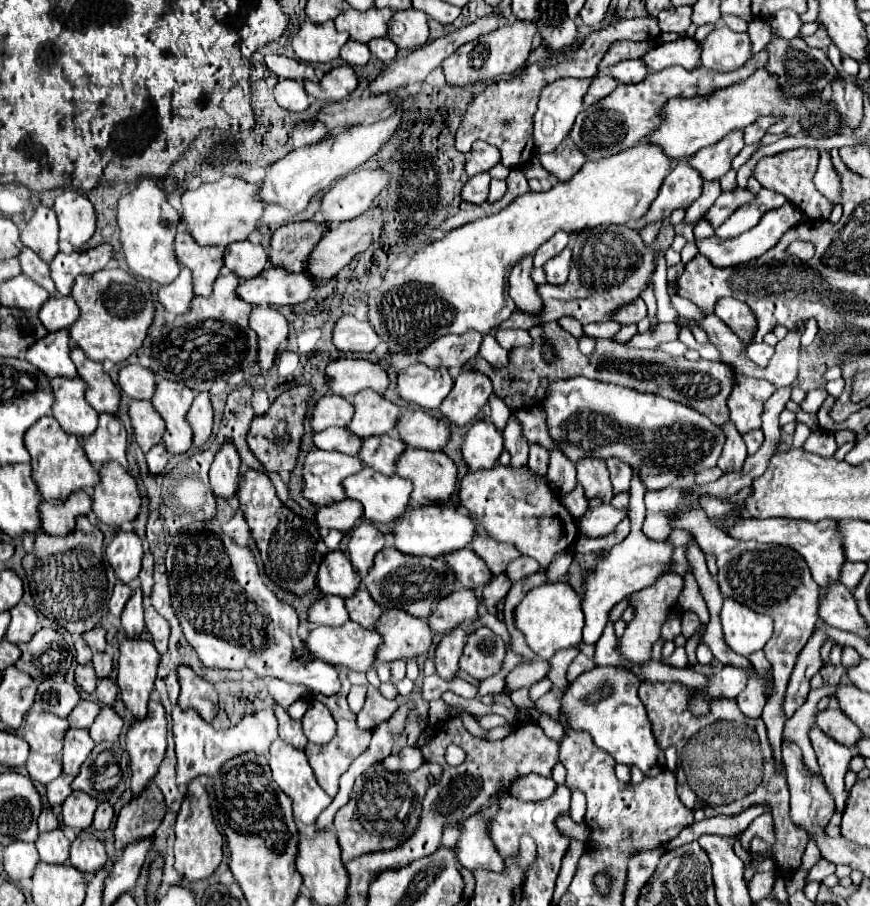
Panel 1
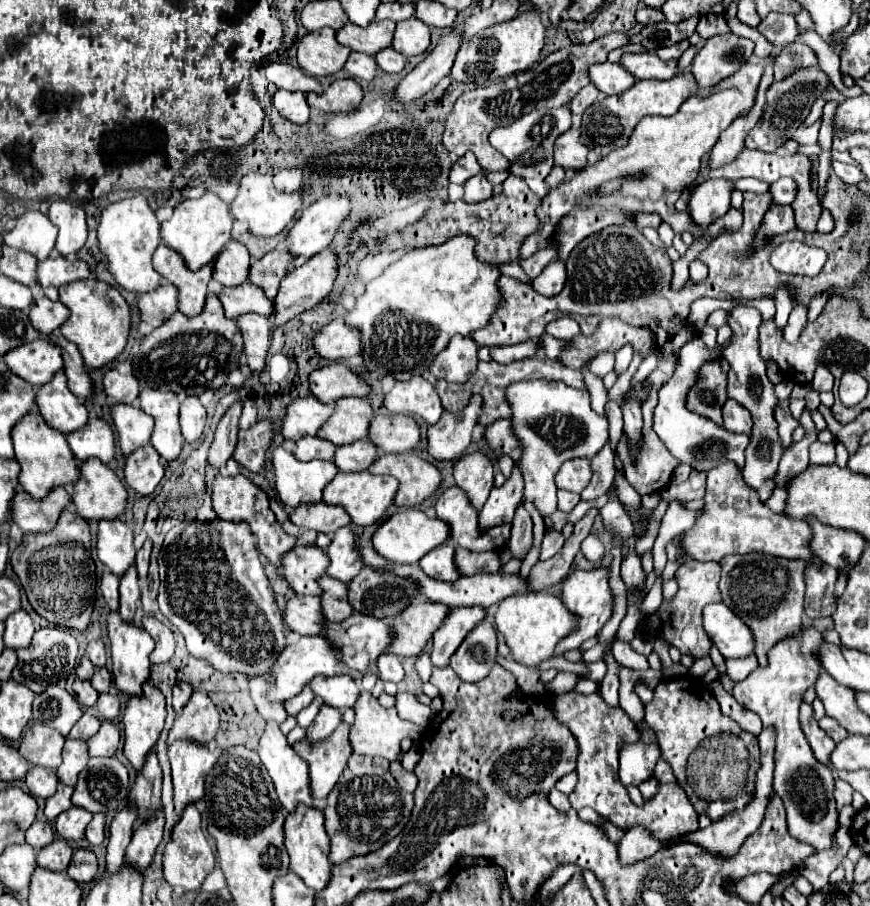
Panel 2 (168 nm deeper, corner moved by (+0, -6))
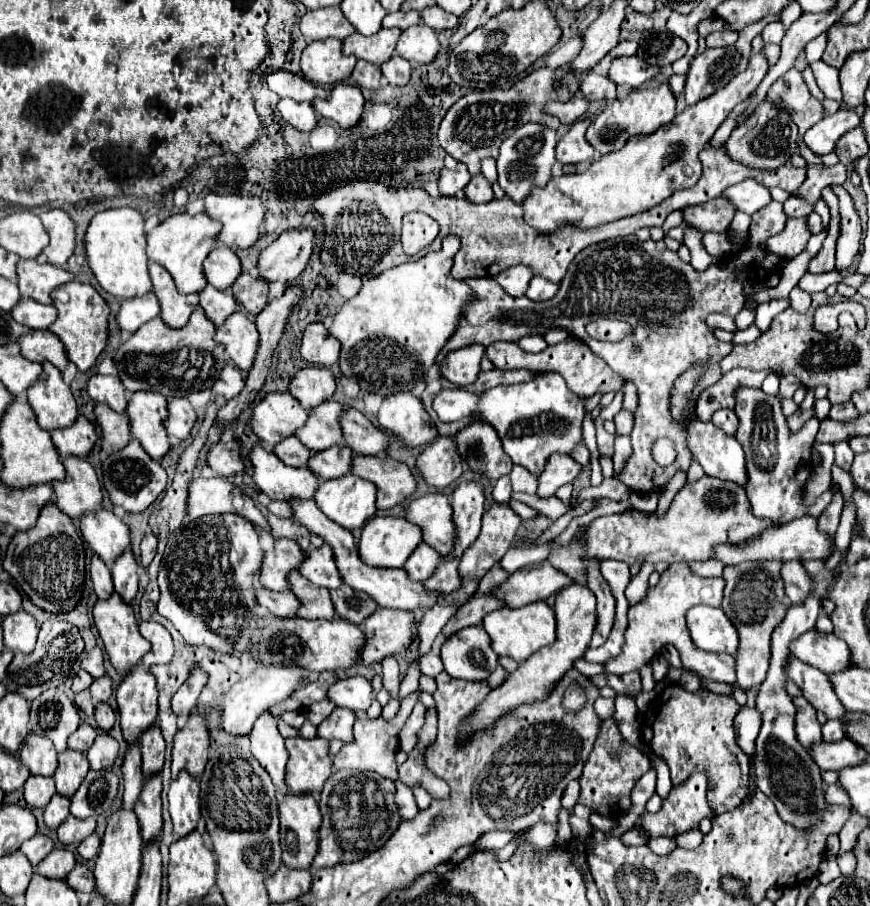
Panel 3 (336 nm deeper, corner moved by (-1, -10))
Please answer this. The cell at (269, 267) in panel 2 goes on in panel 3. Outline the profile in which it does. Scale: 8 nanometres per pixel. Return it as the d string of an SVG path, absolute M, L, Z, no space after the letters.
M242 274L232 286L232 294L248 312L258 314L268 304L268 282L260 276Z

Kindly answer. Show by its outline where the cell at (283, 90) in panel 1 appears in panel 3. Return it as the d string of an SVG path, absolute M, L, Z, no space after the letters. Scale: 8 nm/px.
M280 98L278 110L286 122L290 122L296 130L310 132L316 126L316 112L310 102L296 102L290 98Z

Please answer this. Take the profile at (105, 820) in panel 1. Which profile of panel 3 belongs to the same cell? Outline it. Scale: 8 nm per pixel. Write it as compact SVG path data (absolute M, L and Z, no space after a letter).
M94 832L92 836L88 836L80 846L78 846L78 854L84 858L84 860L92 860L100 850L100 838L98 834Z

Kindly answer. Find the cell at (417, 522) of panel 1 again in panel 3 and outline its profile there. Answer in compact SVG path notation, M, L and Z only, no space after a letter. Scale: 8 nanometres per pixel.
M374 516L362 530L358 550L362 562L368 566L380 566L380 568L402 568L410 554L424 542L420 526L414 526L406 518L396 516Z

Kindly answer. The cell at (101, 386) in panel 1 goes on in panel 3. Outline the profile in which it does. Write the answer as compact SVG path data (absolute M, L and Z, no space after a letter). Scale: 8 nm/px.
M32 330L26 334L26 338L22 338L20 348L22 354L32 362L52 362L60 372L64 372L70 364L60 338L50 330Z

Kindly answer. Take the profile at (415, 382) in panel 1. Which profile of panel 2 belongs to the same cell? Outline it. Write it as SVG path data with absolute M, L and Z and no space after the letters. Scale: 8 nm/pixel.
M413 376L405 382L395 382L393 390L385 396L383 404L391 414L417 414L429 426L435 424L443 414L441 400L433 384L429 384L421 376Z

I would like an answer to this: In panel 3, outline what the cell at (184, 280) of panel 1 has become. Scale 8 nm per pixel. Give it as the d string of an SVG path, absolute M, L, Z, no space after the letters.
M154 292L140 296L140 298L128 298L122 302L120 312L116 316L116 322L126 332L136 332L142 324L150 322L152 318L160 316L160 302Z

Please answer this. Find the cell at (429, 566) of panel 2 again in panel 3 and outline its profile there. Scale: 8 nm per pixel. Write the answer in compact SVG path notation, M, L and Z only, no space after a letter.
M428 544L418 546L418 550L414 550L414 554L408 558L406 562L406 572L410 574L410 578L424 582L426 578L430 578L430 574L434 574L434 570L438 568L442 556Z

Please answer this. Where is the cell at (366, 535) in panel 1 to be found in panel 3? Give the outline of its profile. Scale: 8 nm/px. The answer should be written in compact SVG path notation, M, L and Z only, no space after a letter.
M322 544L320 548L308 552L306 562L300 566L300 572L316 586L324 586L330 590L342 586L342 582L344 582L336 568L330 544Z

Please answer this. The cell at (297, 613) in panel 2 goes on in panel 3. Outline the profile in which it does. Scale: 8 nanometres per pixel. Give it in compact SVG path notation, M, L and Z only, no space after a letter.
M256 586L256 594L258 594L258 604L268 608L274 616L282 620L298 618L296 612L300 608L300 600L294 594L278 594L272 590L262 590L260 586Z

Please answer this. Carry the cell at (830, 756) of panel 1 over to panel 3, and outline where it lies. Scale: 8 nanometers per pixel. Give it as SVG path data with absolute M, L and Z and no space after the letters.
M802 696L794 698L794 704L798 708L798 718L796 718L796 736L798 742L804 748L812 748L814 744L822 742L822 726L816 720L816 710L810 706L810 702Z

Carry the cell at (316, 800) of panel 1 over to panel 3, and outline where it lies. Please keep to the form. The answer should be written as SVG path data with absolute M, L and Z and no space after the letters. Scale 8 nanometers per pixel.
M262 714L250 732L252 742L252 756L260 762L260 766L270 774L274 786L280 794L288 794L286 784L286 764L288 764L288 750L284 746L284 738L278 734L276 718L272 714Z

